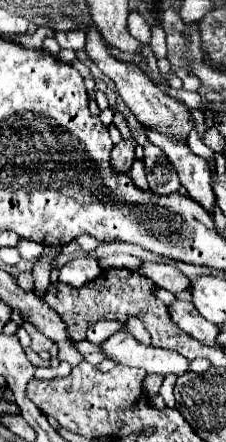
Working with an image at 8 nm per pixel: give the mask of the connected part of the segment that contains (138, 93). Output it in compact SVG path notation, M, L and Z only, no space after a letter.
M92 27L92 31L88 31L86 53L88 53L88 57L94 59L94 61L98 63L98 67L116 83L118 95L124 99L126 107L132 111L132 115L138 119L138 123L142 123L146 129L152 129L152 131L158 131L158 133L166 133L168 137L172 137L172 139L176 139L176 141L180 141L180 143L186 143L188 133L194 129L194 123L192 123L192 119L190 119L190 115L188 115L188 109L186 109L186 105L184 105L182 101L168 97L168 95L166 95L162 89L158 89L140 69L130 67L130 65L126 65L126 63L122 63L122 61L116 61L116 59L108 53L108 49L106 49L106 45L104 45L100 33L98 33L94 27Z

